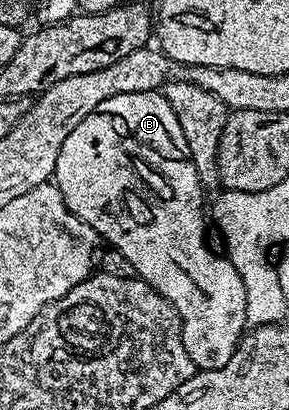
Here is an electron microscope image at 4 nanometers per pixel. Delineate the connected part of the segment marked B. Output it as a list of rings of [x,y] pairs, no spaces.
[[[156,90],[137,94],[117,94],[113,98],[105,98],[105,102],[101,102],[101,106],[97,106],[89,115],[81,118],[81,122],[77,122],[77,126],[73,126],[69,138],[65,138],[65,142],[61,146],[61,154],[57,154],[53,183],[59,187],[59,193],[67,209],[77,218],[81,218],[81,222],[88,224],[94,230],[96,237],[104,236],[108,240],[106,243],[126,258],[132,273],[175,307],[175,313],[179,316],[179,324],[183,327],[185,354],[189,354],[196,369],[201,372],[221,370],[221,366],[225,366],[229,362],[229,358],[233,358],[233,354],[239,348],[245,335],[245,329],[248,327],[245,282],[241,280],[241,274],[231,265],[231,261],[227,259],[226,255],[219,253],[218,256],[207,245],[207,232],[203,229],[205,204],[203,208],[203,200],[199,197],[199,191],[201,191],[199,175],[193,162],[188,158],[187,143],[181,134],[181,122],[177,122],[177,114],[173,114],[173,106],[169,106],[166,95],[162,91]]]

